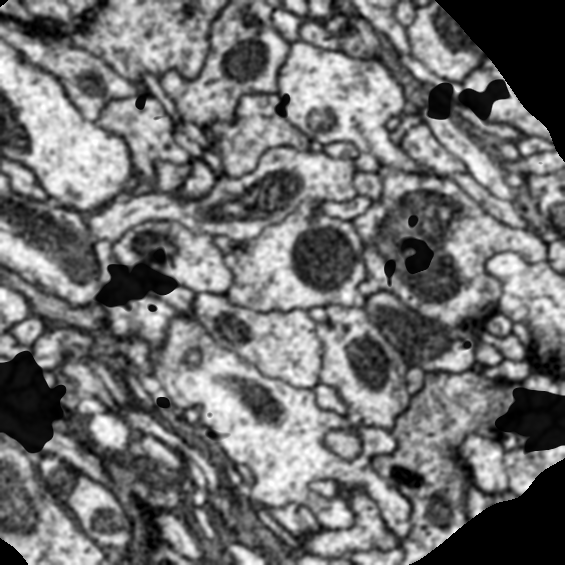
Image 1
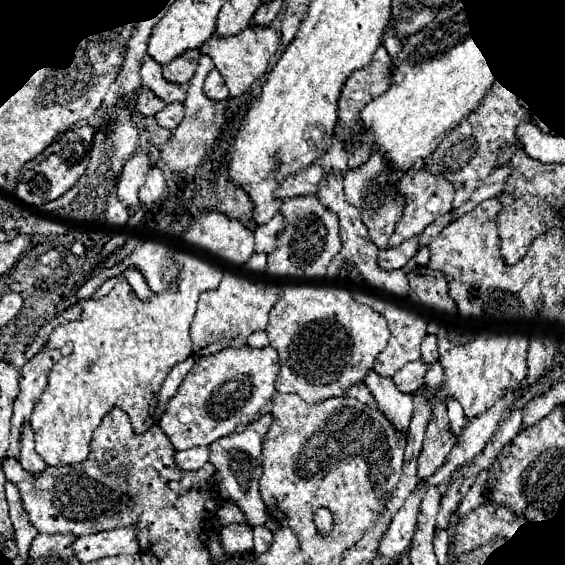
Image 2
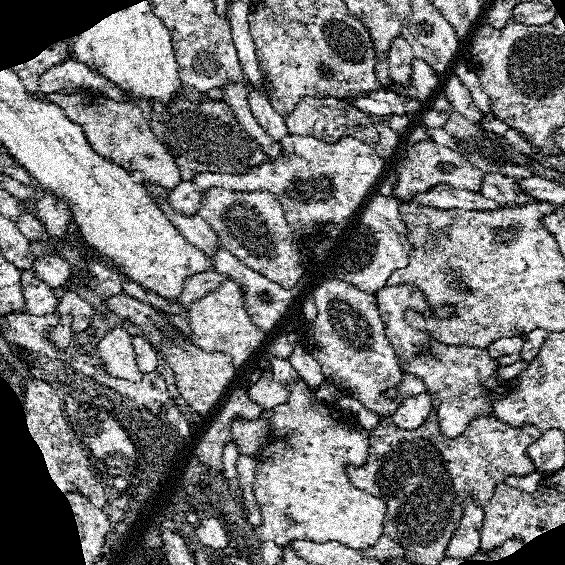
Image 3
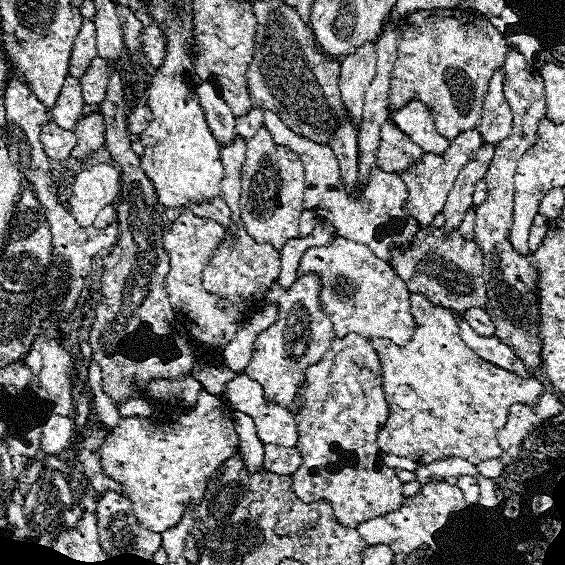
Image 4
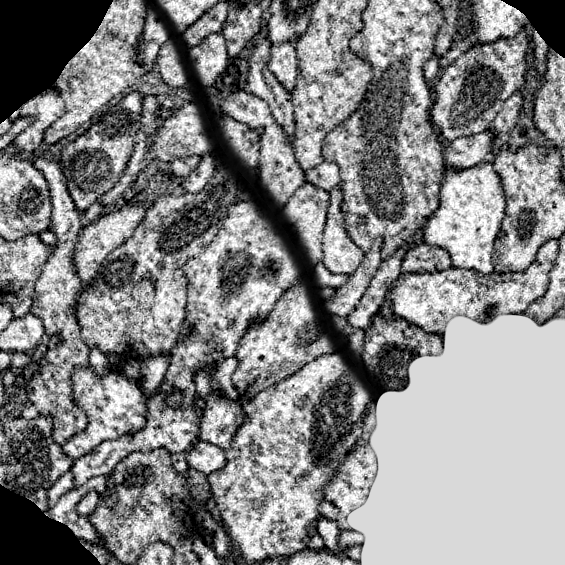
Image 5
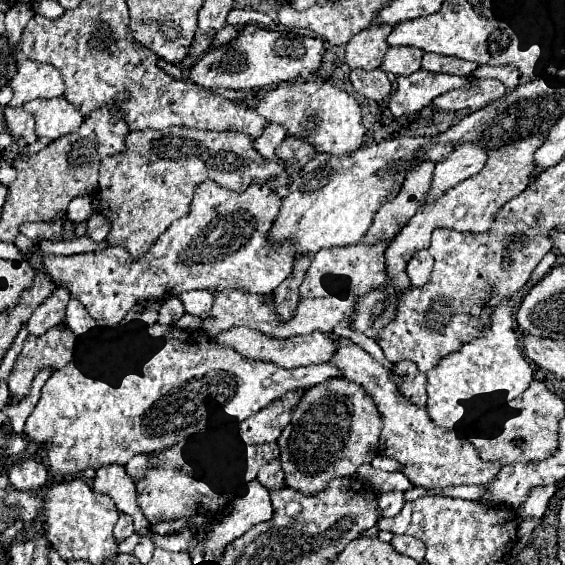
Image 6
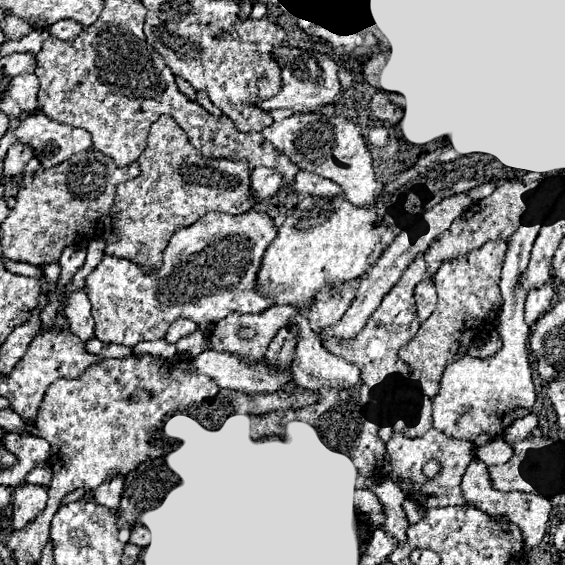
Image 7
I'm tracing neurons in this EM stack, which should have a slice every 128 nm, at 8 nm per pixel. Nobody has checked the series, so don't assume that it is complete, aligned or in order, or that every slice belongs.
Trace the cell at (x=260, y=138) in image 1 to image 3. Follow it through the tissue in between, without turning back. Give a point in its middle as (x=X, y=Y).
(x=329, y=119)

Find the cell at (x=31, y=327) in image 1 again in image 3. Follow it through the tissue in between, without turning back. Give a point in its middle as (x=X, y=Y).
(x=54, y=270)

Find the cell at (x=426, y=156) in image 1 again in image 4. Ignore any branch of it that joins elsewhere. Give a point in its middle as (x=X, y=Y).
(x=449, y=271)

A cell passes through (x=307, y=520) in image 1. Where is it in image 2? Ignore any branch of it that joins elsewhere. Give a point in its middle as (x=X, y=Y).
(x=33, y=380)

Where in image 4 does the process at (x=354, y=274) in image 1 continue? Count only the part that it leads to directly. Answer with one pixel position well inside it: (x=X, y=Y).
(x=364, y=295)

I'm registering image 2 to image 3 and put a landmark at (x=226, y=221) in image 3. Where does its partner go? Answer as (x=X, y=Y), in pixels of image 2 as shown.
(x=309, y=227)

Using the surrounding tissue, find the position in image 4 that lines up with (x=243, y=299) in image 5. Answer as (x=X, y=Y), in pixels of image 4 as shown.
(x=228, y=309)

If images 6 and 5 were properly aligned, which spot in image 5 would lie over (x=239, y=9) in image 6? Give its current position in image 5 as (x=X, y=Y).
(x=57, y=132)

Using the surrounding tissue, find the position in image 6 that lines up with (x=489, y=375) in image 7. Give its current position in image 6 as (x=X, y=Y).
(x=488, y=346)

